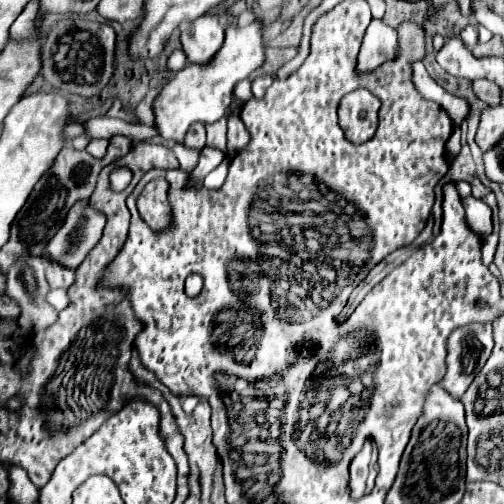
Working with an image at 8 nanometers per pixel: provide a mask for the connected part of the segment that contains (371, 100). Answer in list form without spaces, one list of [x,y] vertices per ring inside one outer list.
[[[369,91],[348,93],[338,107],[340,127],[352,143],[368,141],[378,127],[380,100]]]

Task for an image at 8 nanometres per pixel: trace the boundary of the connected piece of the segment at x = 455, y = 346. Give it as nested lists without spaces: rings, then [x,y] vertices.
[[[468,325],[456,329],[448,339],[448,371],[440,385],[454,397],[462,397],[476,373],[484,367],[494,347],[492,325]]]

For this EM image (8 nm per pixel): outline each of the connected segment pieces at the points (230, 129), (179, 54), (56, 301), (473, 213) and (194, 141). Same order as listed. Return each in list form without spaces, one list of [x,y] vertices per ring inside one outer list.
[[[230,113],[227,120],[226,156],[232,159],[238,151],[242,151],[250,143],[250,133],[244,127],[238,113]]]
[[[176,49],[176,51],[172,51],[172,55],[168,57],[168,69],[170,71],[180,71],[180,69],[184,69],[186,67],[186,63],[188,63],[188,59],[186,59],[186,55],[184,55],[184,51],[182,49]]]
[[[50,289],[48,291],[48,303],[56,309],[56,311],[60,311],[60,309],[64,309],[66,305],[68,305],[68,297],[66,297],[66,289]]]
[[[466,197],[464,207],[466,207],[466,222],[470,229],[482,238],[491,234],[492,209],[482,199],[474,199],[474,197]]]
[[[196,123],[190,127],[190,131],[186,133],[186,139],[184,143],[188,147],[196,147],[196,149],[202,149],[206,145],[206,129],[202,123]]]

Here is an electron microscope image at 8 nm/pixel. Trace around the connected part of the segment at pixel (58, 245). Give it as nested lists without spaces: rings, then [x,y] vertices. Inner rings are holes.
[[[88,201],[76,203],[68,213],[66,223],[46,245],[46,253],[66,267],[78,267],[98,243],[104,223],[104,215],[92,209]]]

